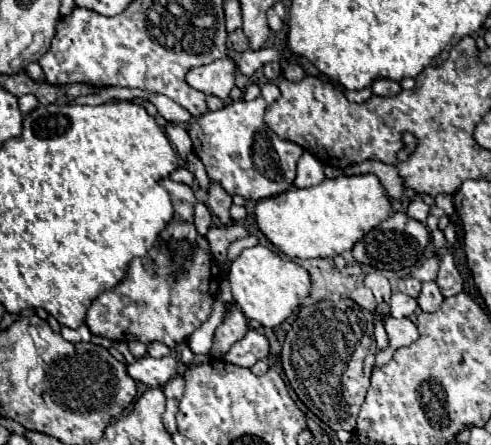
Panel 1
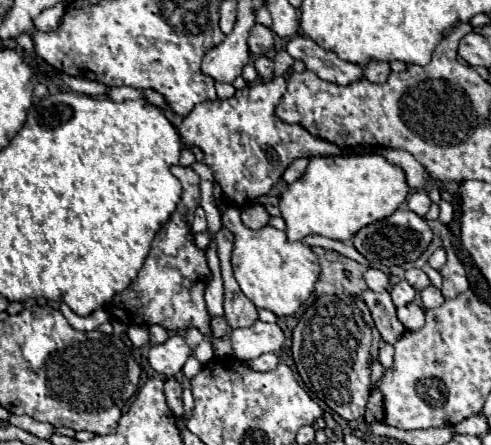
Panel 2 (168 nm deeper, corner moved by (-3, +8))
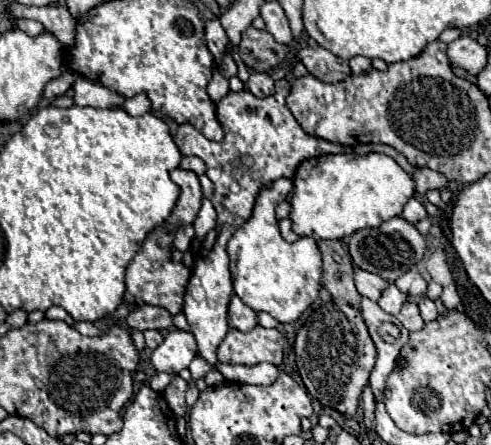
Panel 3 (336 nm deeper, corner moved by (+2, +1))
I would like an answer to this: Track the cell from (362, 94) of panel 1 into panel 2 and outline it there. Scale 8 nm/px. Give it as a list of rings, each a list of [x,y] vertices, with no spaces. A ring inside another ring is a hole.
[[[296,36],[288,42],[288,54],[294,60],[302,60],[308,70],[318,74],[322,80],[334,84],[352,84],[352,80],[362,78],[362,68],[354,62],[338,58],[336,52],[320,48],[314,40],[306,36]]]

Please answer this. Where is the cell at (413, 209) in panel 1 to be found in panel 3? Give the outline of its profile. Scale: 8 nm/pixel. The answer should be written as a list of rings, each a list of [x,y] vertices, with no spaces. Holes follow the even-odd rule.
[[[413,197],[413,199],[409,199],[407,201],[407,205],[403,207],[403,219],[407,219],[409,223],[417,223],[419,219],[423,219],[423,217],[427,217],[427,211],[425,211],[425,207]]]

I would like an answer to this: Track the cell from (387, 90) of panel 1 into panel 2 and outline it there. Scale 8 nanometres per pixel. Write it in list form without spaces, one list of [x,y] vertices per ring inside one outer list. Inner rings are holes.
[[[370,60],[370,62],[362,68],[364,78],[370,80],[370,82],[378,82],[378,84],[382,84],[382,82],[388,78],[388,72],[390,72],[388,62],[378,62],[378,60]]]

